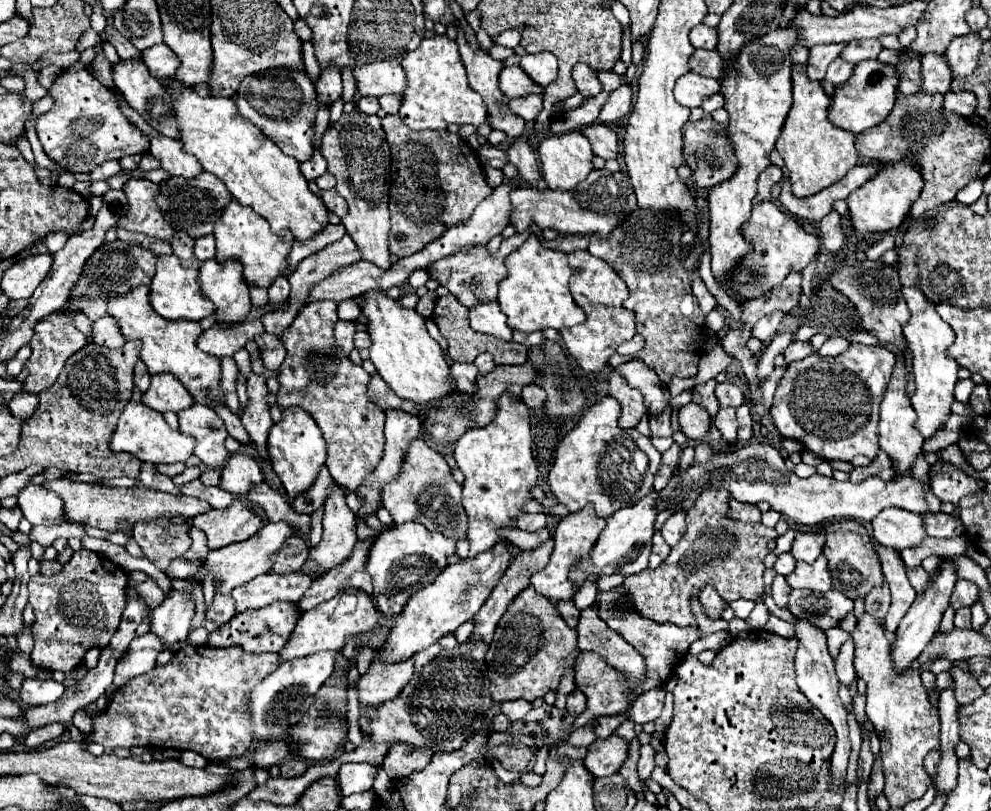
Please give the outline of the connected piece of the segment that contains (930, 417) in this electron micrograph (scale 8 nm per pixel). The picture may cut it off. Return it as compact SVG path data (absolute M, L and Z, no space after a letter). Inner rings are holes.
M903 286L901 288L903 298L909 306L911 318L903 324L903 336L909 342L909 348L913 352L913 378L915 378L915 394L911 398L911 404L917 412L917 422L915 428L925 436L931 438L939 428L945 426L949 412L951 412L951 402L953 402L953 388L957 382L957 362L947 354L949 346L955 340L953 328L939 318L935 304L927 300L923 292L919 292L919 286Z

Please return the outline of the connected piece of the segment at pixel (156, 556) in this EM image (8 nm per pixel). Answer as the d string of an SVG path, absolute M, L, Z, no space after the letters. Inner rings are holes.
M183 518L139 522L133 528L133 538L149 562L167 572L173 558L181 558L191 548L191 536L187 534L189 528L191 526Z

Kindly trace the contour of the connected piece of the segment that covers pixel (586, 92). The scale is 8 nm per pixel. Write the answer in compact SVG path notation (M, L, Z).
M577 64L573 68L573 80L575 80L575 86L577 90L585 96L585 98L593 98L601 92L601 82L597 78L597 70L593 70L591 66L587 64Z

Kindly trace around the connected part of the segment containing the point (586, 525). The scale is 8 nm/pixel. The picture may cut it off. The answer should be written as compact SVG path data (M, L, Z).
M585 506L583 510L577 510L577 512L571 512L567 514L555 528L555 536L553 536L553 542L555 542L555 548L553 548L553 554L551 554L551 560L547 564L545 570L537 572L533 578L531 578L531 586L547 596L551 602L559 602L559 600L571 600L575 590L569 582L569 568L575 564L577 558L589 554L589 550L593 548L593 544L597 542L597 536L601 534L601 530L605 528L605 520L599 518L593 510L593 506Z

